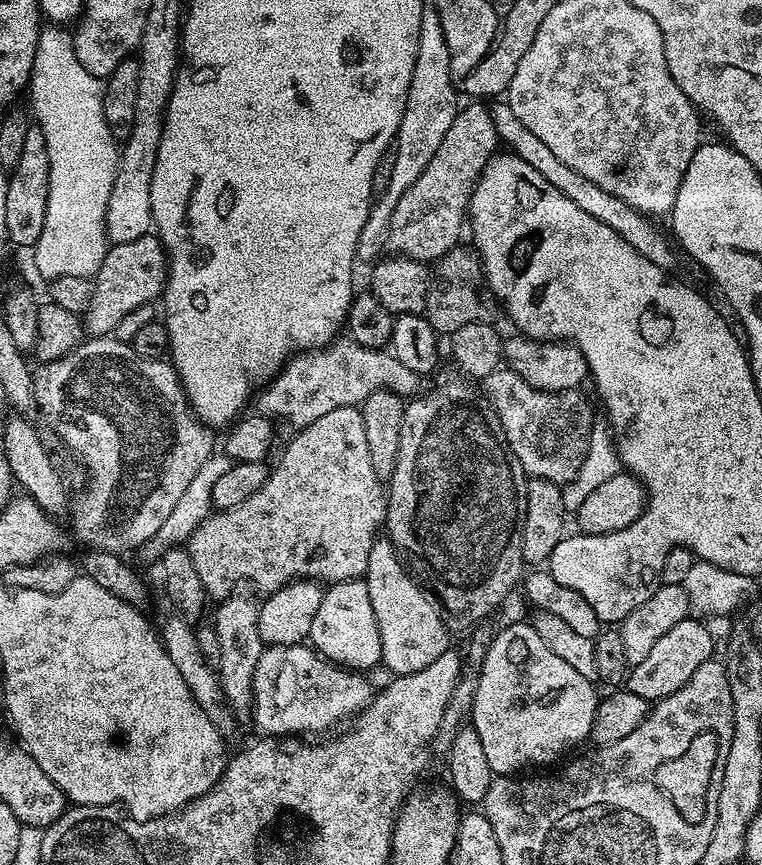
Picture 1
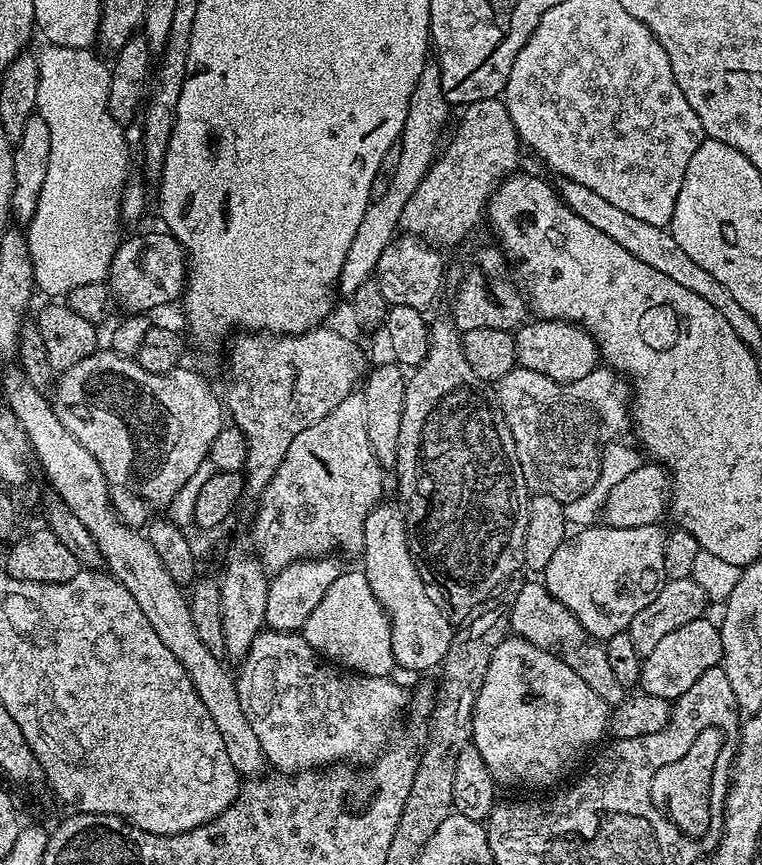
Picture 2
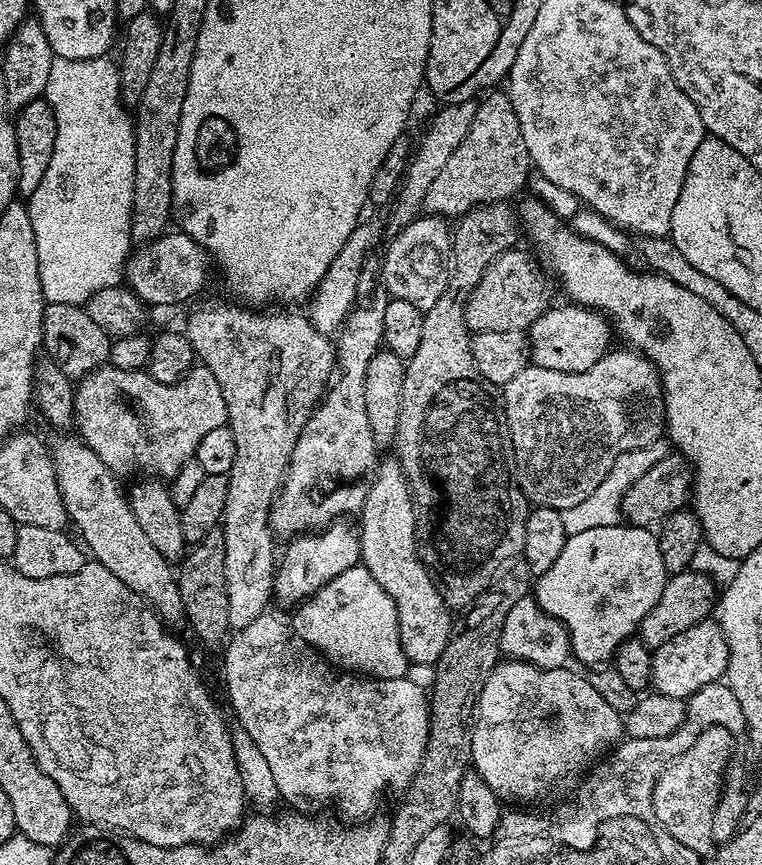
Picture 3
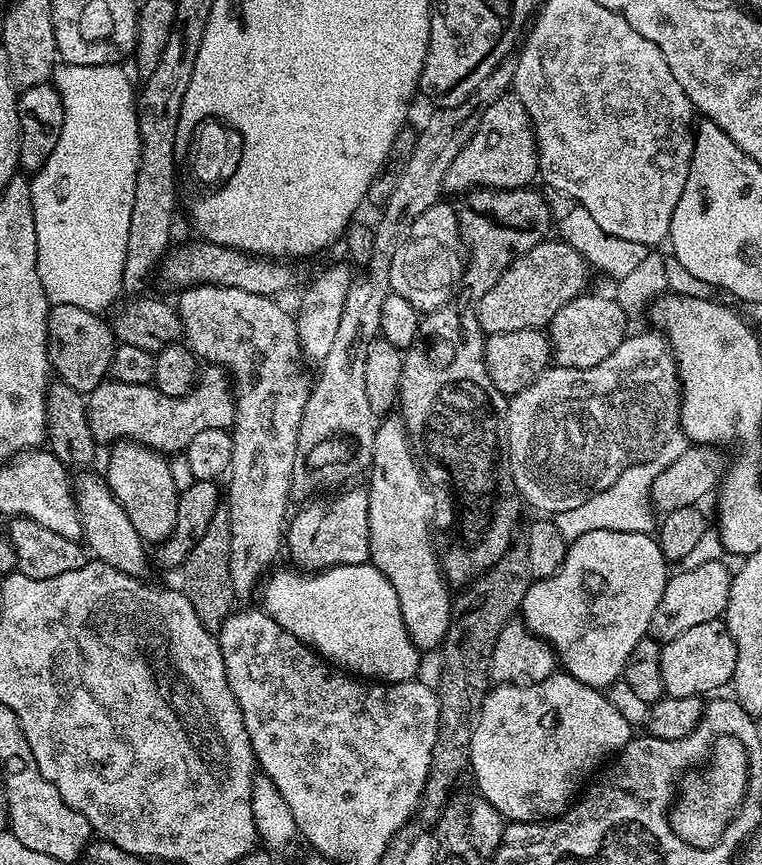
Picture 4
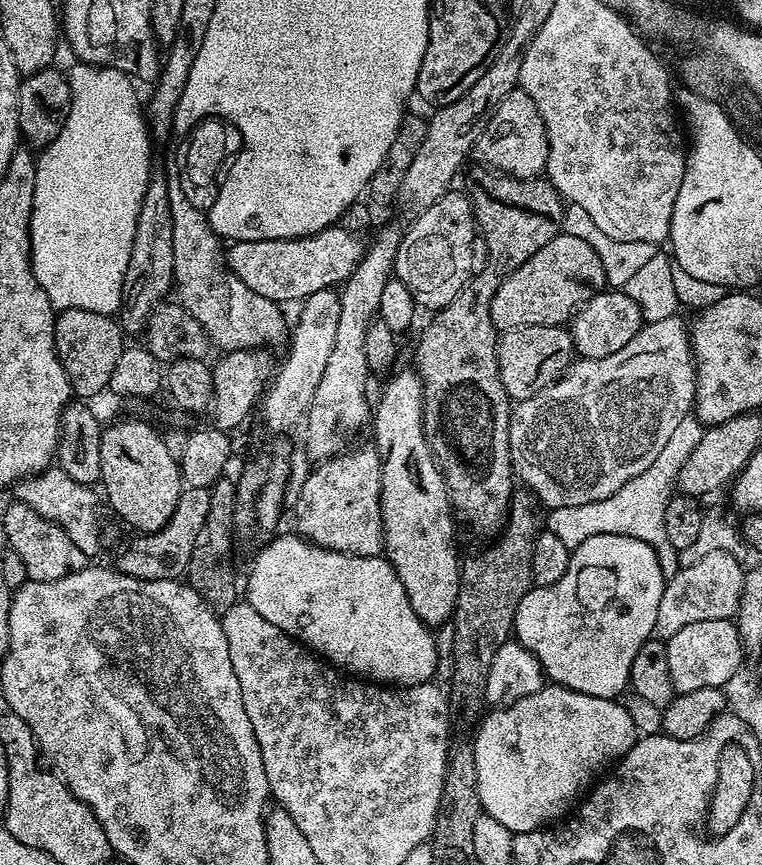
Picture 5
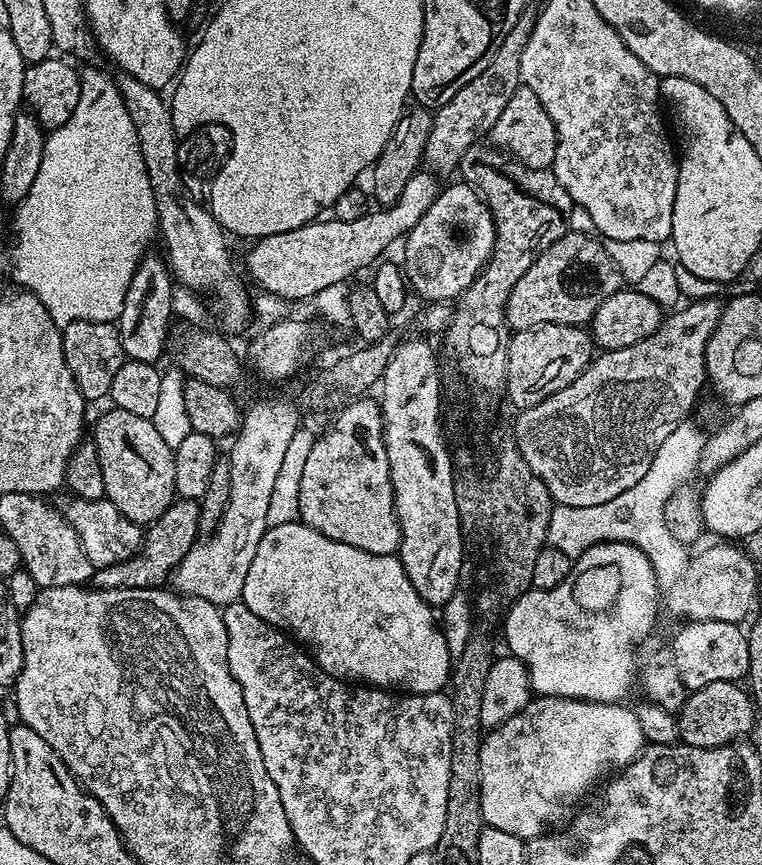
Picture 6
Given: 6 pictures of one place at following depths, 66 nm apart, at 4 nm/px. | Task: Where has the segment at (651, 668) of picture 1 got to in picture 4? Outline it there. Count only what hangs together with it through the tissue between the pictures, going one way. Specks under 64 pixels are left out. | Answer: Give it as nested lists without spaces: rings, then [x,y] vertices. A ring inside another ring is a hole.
[[[723,619],[702,622],[702,626],[694,626],[678,634],[678,638],[665,640],[662,644],[662,682],[667,695],[678,698],[698,696],[707,697],[716,694],[720,687],[727,685],[734,674],[734,638],[730,638],[730,630]]]

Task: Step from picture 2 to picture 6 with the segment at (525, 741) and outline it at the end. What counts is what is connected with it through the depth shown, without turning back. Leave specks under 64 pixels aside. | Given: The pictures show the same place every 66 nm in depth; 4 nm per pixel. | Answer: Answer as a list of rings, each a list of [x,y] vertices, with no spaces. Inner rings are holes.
[[[536,696],[529,700],[523,710],[518,714],[514,714],[514,718],[510,718],[504,724],[491,729],[483,737],[480,746],[480,797],[482,798],[482,818],[484,819],[485,825],[490,828],[497,828],[498,830],[506,830],[506,834],[516,836],[525,842],[545,835],[549,831],[548,824],[556,824],[552,826],[563,825],[581,807],[580,799],[596,783],[599,785],[601,782],[607,781],[609,777],[619,772],[627,764],[634,762],[636,757],[644,751],[646,741],[642,734],[642,726],[638,722],[635,711],[631,707],[624,707],[625,705],[623,703],[602,704],[586,702],[585,700],[574,700],[572,698],[562,698],[561,696]]]

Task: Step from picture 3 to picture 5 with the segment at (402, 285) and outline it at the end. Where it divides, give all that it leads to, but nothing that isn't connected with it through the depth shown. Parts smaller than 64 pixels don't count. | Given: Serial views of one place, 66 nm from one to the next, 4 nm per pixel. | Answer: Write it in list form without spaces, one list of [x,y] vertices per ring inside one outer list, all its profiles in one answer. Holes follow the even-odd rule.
[[[449,190],[434,206],[419,213],[412,225],[407,225],[402,242],[398,246],[398,254],[394,261],[394,276],[410,290],[417,305],[424,310],[439,310],[448,305],[463,290],[473,275],[472,247],[478,244],[476,215],[472,213],[471,199],[463,191]]]

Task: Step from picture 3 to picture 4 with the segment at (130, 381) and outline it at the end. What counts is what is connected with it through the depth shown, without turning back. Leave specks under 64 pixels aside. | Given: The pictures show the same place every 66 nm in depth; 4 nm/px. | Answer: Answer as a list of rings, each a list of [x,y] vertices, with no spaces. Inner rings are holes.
[[[208,364],[205,369],[199,373],[196,387],[185,396],[162,394],[162,390],[152,384],[105,379],[86,396],[88,421],[97,441],[136,440],[161,454],[180,454],[202,430],[210,430],[211,427],[231,429],[236,420],[233,381],[218,364]]]

